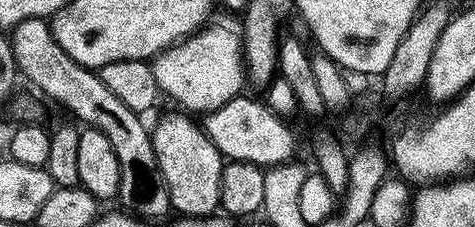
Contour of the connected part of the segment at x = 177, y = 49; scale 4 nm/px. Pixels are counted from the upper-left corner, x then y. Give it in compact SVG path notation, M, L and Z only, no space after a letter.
M207 27L163 52L153 61L152 67L159 91L192 114L220 110L233 99L241 97L244 86L248 84L243 35L226 28Z

